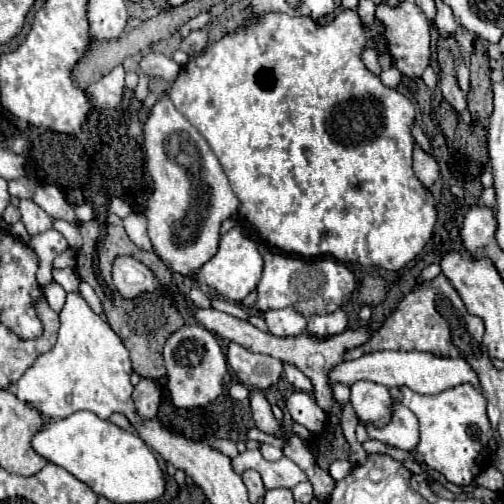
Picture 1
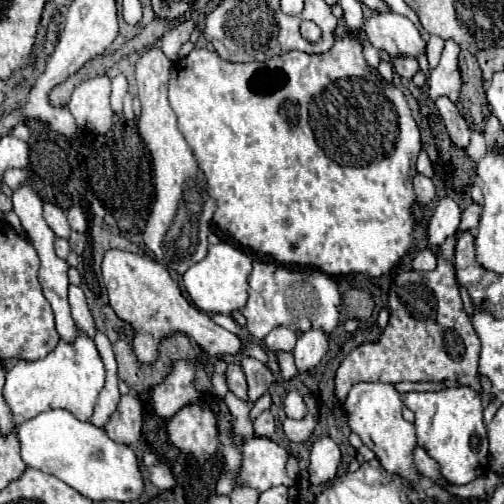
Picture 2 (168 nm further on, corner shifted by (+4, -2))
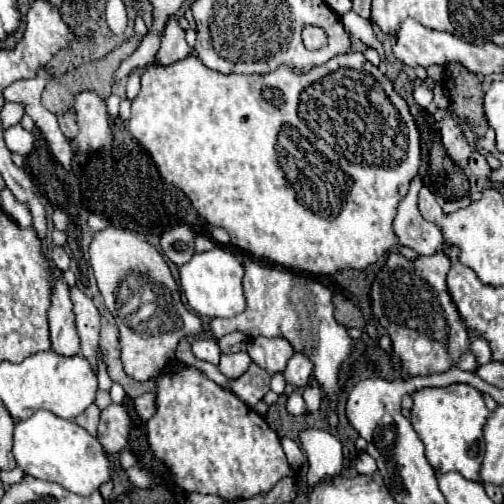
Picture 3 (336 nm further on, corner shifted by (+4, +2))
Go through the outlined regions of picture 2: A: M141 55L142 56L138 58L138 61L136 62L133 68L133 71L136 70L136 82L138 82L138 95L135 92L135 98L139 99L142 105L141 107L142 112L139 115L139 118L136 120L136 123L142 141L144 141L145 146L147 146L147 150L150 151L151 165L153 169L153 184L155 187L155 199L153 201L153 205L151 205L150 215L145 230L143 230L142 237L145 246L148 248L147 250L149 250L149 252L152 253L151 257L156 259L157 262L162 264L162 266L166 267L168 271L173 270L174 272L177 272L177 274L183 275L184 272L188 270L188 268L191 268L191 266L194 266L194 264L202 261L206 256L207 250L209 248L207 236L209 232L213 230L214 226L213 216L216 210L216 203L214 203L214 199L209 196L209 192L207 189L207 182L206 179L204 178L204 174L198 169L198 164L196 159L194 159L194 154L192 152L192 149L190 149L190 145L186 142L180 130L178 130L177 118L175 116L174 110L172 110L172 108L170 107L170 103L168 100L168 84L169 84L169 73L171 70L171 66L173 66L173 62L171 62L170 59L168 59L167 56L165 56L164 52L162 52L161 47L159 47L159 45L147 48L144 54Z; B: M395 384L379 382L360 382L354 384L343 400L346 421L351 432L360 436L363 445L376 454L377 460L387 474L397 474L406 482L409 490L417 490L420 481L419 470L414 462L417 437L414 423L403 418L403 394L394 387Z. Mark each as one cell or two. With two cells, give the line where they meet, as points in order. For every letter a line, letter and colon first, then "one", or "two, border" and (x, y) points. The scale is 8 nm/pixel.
A: one
B: one

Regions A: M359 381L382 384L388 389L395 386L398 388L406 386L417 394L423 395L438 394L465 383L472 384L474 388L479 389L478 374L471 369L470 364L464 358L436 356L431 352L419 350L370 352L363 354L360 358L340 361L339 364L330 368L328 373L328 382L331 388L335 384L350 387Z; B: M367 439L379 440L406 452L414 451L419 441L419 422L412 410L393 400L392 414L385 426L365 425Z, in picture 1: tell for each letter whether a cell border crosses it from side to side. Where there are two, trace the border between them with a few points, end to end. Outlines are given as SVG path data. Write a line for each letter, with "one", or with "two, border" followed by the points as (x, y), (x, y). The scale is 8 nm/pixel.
A: one
B: one

